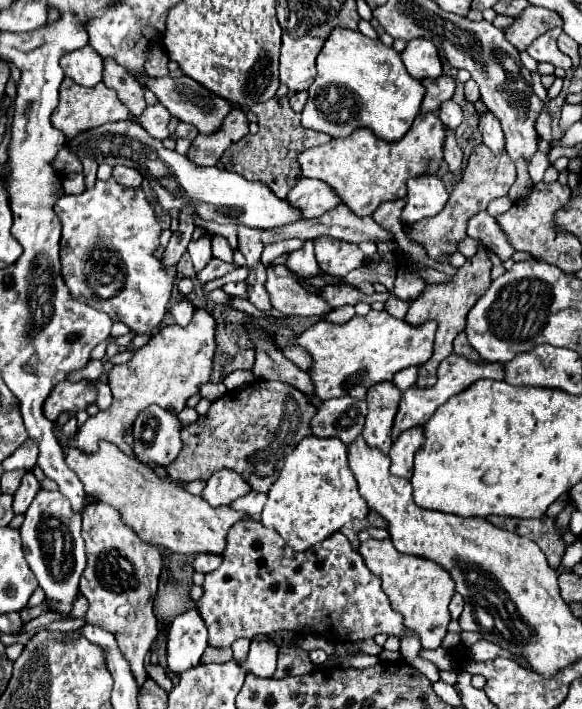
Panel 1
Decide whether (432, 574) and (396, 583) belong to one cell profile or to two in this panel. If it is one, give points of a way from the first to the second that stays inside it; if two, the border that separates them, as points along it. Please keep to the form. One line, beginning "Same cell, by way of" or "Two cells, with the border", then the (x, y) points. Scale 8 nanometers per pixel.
Same cell, by way of (412, 576)

